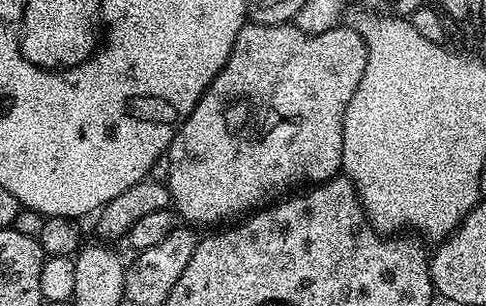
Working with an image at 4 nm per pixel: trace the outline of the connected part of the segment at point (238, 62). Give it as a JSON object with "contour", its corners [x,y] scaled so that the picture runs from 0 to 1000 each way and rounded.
{"contour":[[[510,75],[496,88],[463,219],[455,219],[455,232],[438,258],[438,271],[430,271],[430,284],[414,310],[414,324],[397,350],[397,363],[381,389],[381,402],[372,402],[372,415],[360,431],[360,451],[352,461],[340,503],[340,539],[344,526],[340,601],[352,631],[352,663],[370,725],[393,742],[442,735],[449,722],[463,719],[465,709],[486,706],[484,712],[490,712],[494,703],[539,686],[617,611],[646,611],[685,578],[700,575],[706,549],[706,379],[743,271],[743,245],[755,216],[755,144],[747,137],[737,92],[706,92],[691,88],[665,111],[630,111],[628,101],[615,98],[605,75],[586,82]]]}

